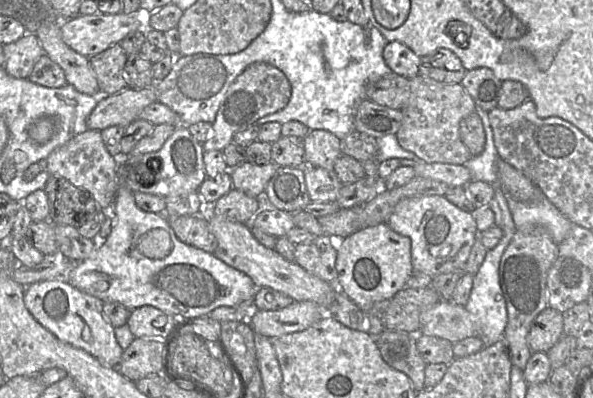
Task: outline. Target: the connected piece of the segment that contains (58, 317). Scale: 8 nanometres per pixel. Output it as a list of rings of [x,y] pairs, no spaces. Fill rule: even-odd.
[[[49,279],[25,288],[24,303],[32,316],[59,340],[83,349],[104,365],[117,368],[123,349],[103,314],[103,301],[75,288],[66,279]]]

